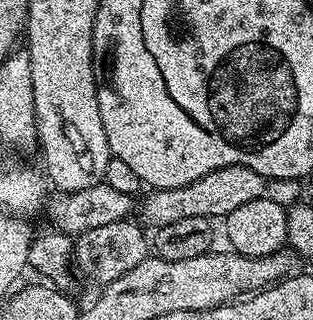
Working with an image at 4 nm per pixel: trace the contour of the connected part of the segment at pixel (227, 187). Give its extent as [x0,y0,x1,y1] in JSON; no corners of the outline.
[139,166,268,229]

